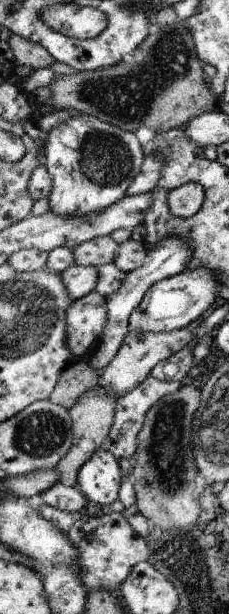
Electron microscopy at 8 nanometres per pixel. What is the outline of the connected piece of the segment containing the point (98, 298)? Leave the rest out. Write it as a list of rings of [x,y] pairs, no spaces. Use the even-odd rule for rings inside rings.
[[[99,291],[77,300],[68,312],[68,343],[81,359],[105,332],[109,320],[108,298]]]

